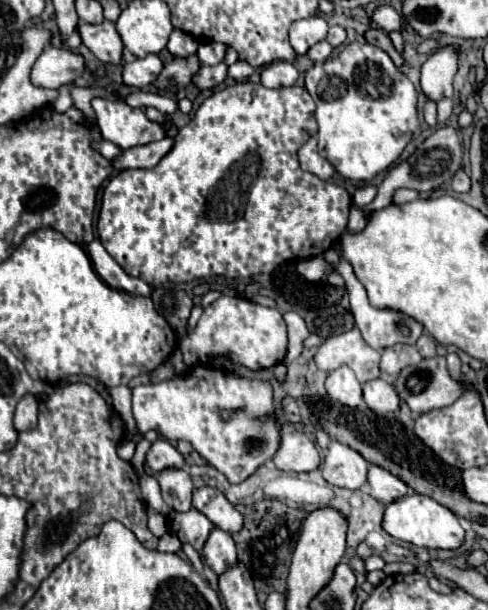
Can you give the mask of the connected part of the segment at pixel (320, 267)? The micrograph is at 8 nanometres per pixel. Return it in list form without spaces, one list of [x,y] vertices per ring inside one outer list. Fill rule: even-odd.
[[[323,255],[302,259],[297,263],[297,273],[310,282],[317,282],[327,276],[333,267],[328,264]]]

